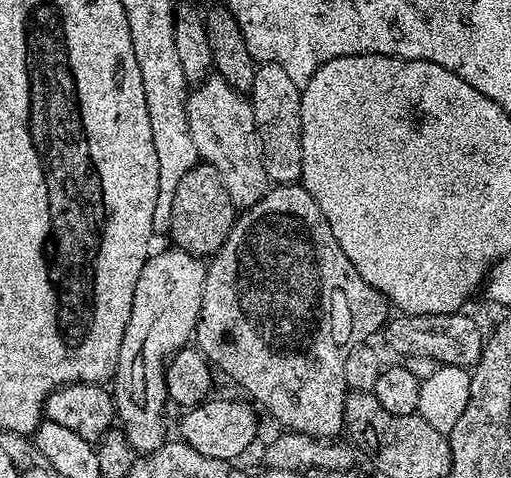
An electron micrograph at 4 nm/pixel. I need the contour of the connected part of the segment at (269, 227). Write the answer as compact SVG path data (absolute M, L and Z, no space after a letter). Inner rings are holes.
M301 183L275 185L268 188L267 194L257 203L253 203L253 207L242 210L236 216L233 227L229 231L229 239L225 239L219 252L210 258L205 275L199 321L195 324L193 341L199 352L211 362L218 372L220 369L225 376L232 377L239 385L244 385L248 393L246 396L252 402L260 401L283 424L284 430L304 433L320 439L335 439L345 429L343 408L349 396L345 379L345 359L349 359L349 351L353 351L358 345L370 342L372 340L370 337L374 333L376 336L382 330L389 320L387 309L389 310L387 298L381 296L369 283L365 283L365 279L361 279L361 271L357 271L357 267L353 267L353 263L349 263L349 255L345 255L345 251L341 251L325 215L321 215L321 207L317 207L313 195L309 195L306 187Z

